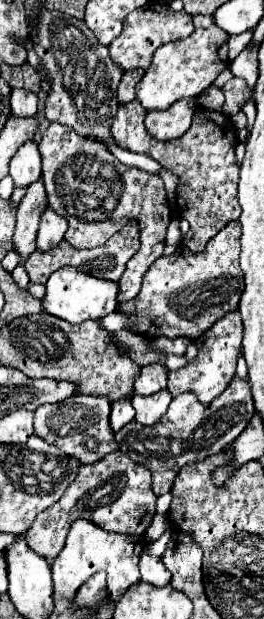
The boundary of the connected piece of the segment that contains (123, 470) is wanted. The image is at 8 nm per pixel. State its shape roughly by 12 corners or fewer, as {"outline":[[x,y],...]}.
{"outline":[[120,450],[82,464],[26,532],[54,560],[86,518],[142,536],[156,514],[150,470]]}

